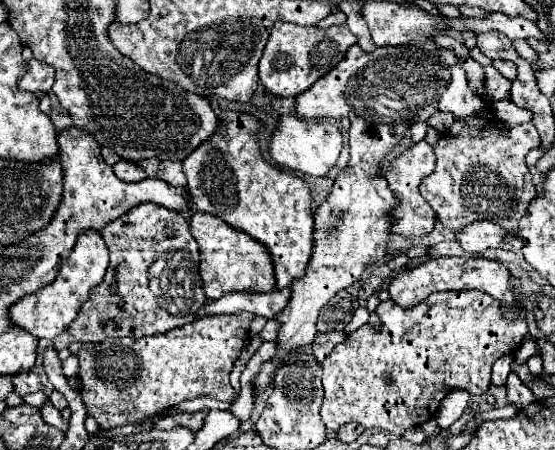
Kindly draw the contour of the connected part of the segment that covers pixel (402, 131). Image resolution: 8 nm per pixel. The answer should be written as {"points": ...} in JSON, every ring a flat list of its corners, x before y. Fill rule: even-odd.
{"points":[[426,40,426,42,410,42,404,46,378,46,374,52,364,52,360,48,360,44,354,44,348,48,348,54,344,56,344,60,340,62,340,66,336,66,336,70,330,70,324,78,320,78,320,82,316,82,316,86,312,86,312,90,306,90,304,94,300,94,300,98,296,98,296,112,302,118,348,118,352,122,352,138,350,138,350,162,348,166,336,176,334,186,330,196,320,204,320,208,314,214,314,250,312,250,312,258,306,266,306,274,296,278,290,286,292,296,286,304,286,308,276,316,282,322,280,334,278,334,278,342,280,342,280,350,276,352,276,356,266,362,260,370,260,374,254,378,254,386,256,386,256,394,260,390,264,390,270,382,270,376,276,370,276,360,282,360,284,354,296,346,306,346,310,342,314,342,316,338,316,320,318,320,318,312,320,308,338,292,348,288,350,284,354,284,360,274,366,270,366,266,376,264,378,260,382,260,386,256,386,246,390,242,392,236,392,212,394,208,400,204,400,200,396,198,396,194,390,190,386,178,382,176,382,168,380,164,390,156,392,148,406,136,410,124,414,122,426,122,434,112,438,112,438,102,440,96,444,94,444,90,448,88,450,82,450,70,452,66,462,66,468,78,468,88,474,94,484,94,486,86,486,76,484,76,484,68,472,60,472,58,460,58,454,54,454,50,450,48,440,48,436,44,436,40]]}

